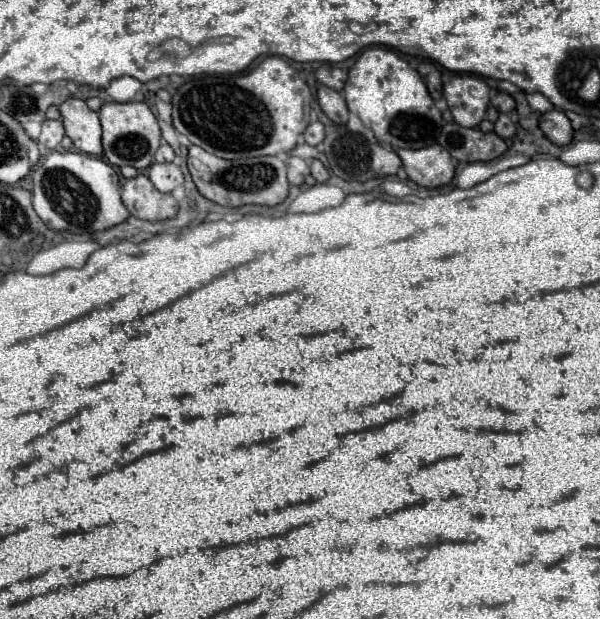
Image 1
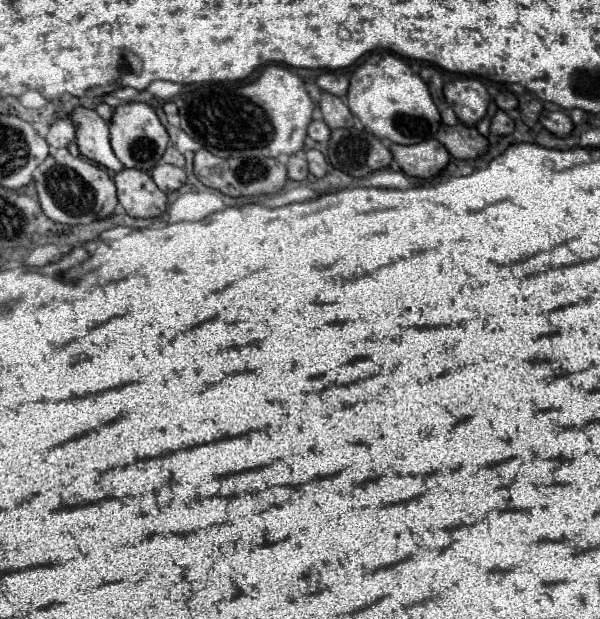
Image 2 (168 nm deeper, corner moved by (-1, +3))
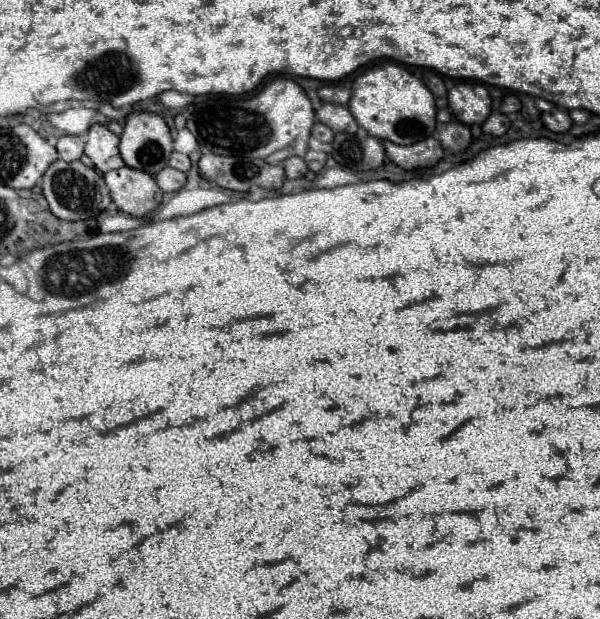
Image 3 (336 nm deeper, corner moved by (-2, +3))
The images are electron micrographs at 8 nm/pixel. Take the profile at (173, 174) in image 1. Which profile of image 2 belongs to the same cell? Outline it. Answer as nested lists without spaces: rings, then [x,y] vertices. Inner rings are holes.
[[[158,162],[152,170],[152,180],[156,182],[156,186],[164,192],[176,192],[178,188],[184,186],[186,182],[186,172],[178,166],[166,164],[166,162]]]

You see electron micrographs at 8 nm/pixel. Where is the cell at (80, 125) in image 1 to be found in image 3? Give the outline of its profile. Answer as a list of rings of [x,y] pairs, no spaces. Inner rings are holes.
[[[93,124],[85,134],[85,154],[93,160],[95,168],[101,172],[125,166],[117,146],[119,146],[119,136],[115,136],[103,124]]]

